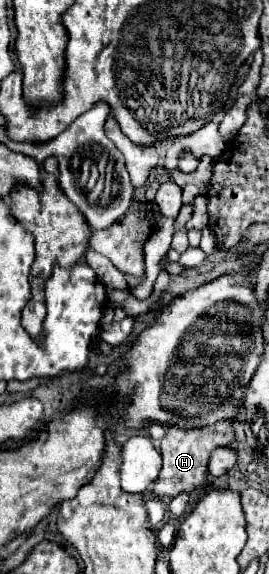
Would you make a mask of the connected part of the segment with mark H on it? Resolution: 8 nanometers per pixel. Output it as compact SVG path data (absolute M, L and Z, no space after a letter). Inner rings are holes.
M216 422L214 426L206 428L194 428L194 430L182 430L182 428L166 428L166 436L160 442L162 448L162 470L158 480L154 482L154 494L158 498L168 496L174 498L180 492L194 492L204 484L206 470L208 470L208 458L210 452L218 446L226 446L234 440L232 422Z

